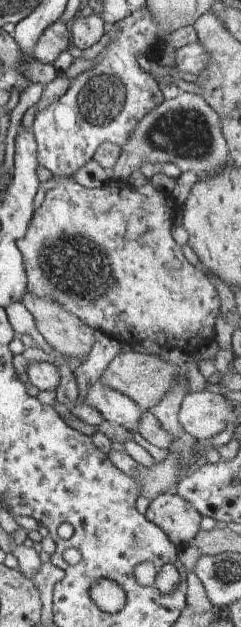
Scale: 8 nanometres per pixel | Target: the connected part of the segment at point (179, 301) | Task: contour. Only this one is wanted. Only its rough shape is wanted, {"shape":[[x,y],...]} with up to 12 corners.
{"shape":[[61,178],[19,239],[27,290],[196,353],[221,301],[151,182]]}

